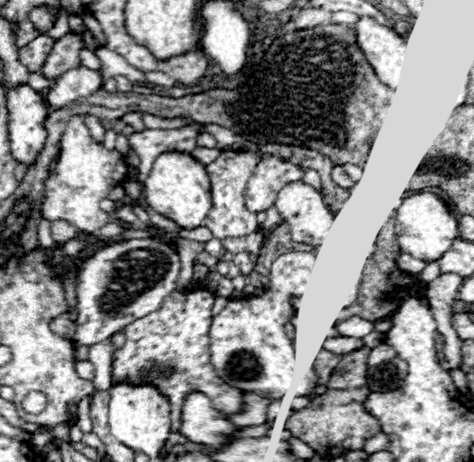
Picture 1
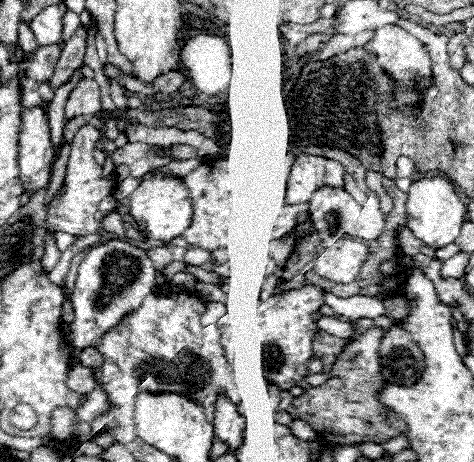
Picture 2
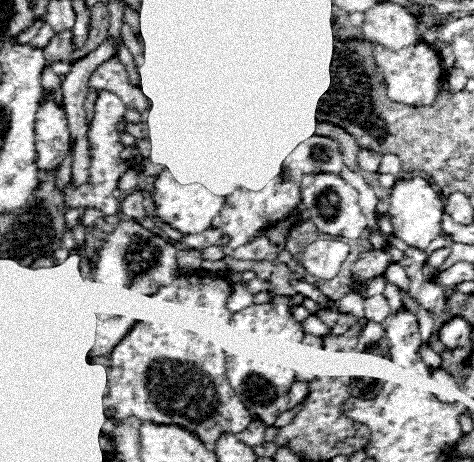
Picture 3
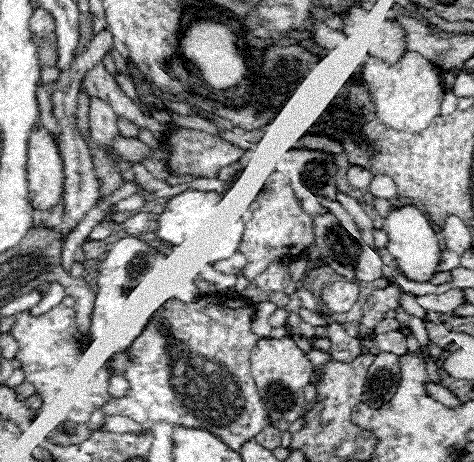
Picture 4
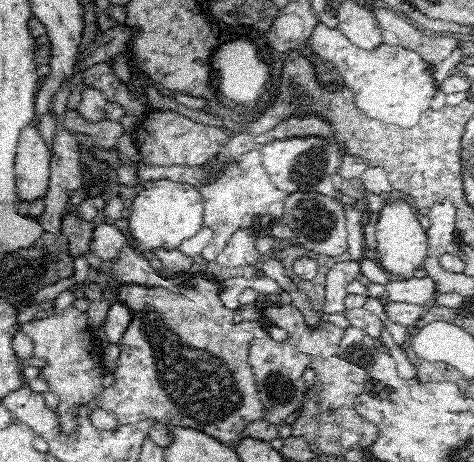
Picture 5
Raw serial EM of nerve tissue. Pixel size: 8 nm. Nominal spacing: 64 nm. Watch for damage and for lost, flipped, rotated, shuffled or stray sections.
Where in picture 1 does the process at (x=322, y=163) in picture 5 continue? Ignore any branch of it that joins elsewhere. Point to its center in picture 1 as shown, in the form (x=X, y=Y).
(x=262, y=191)

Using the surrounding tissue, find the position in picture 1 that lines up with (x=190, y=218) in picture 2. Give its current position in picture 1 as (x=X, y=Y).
(x=210, y=211)

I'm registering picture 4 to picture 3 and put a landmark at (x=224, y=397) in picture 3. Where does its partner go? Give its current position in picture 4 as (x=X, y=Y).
(x=247, y=398)

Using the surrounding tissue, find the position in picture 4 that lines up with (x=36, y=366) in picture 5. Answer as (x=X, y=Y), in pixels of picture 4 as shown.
(x=25, y=366)

